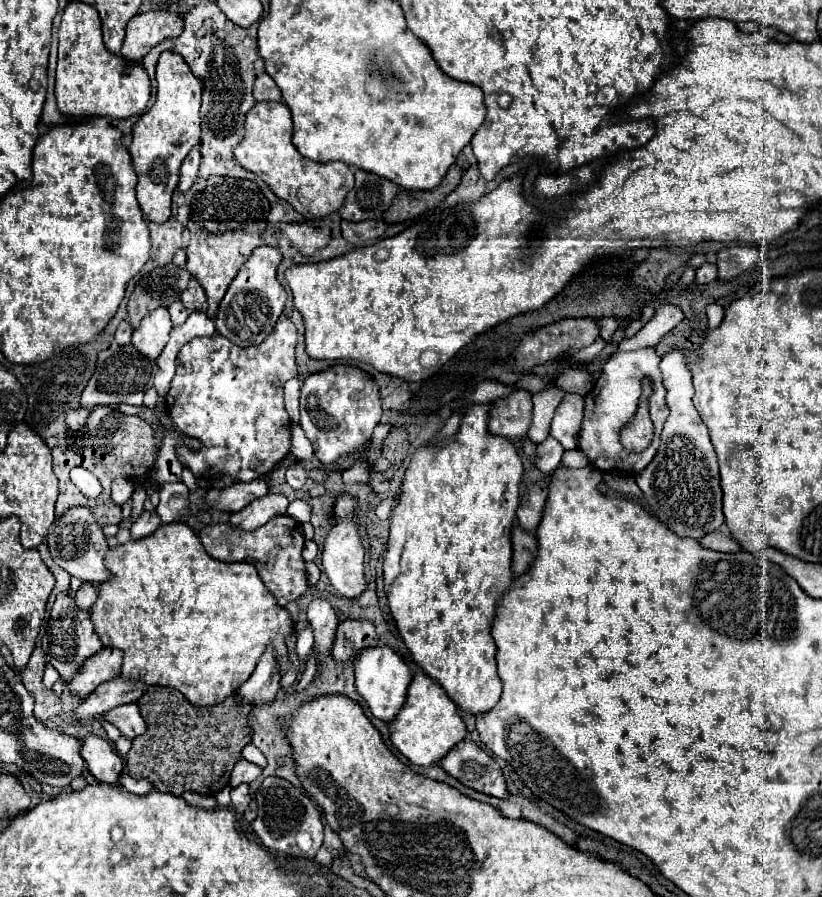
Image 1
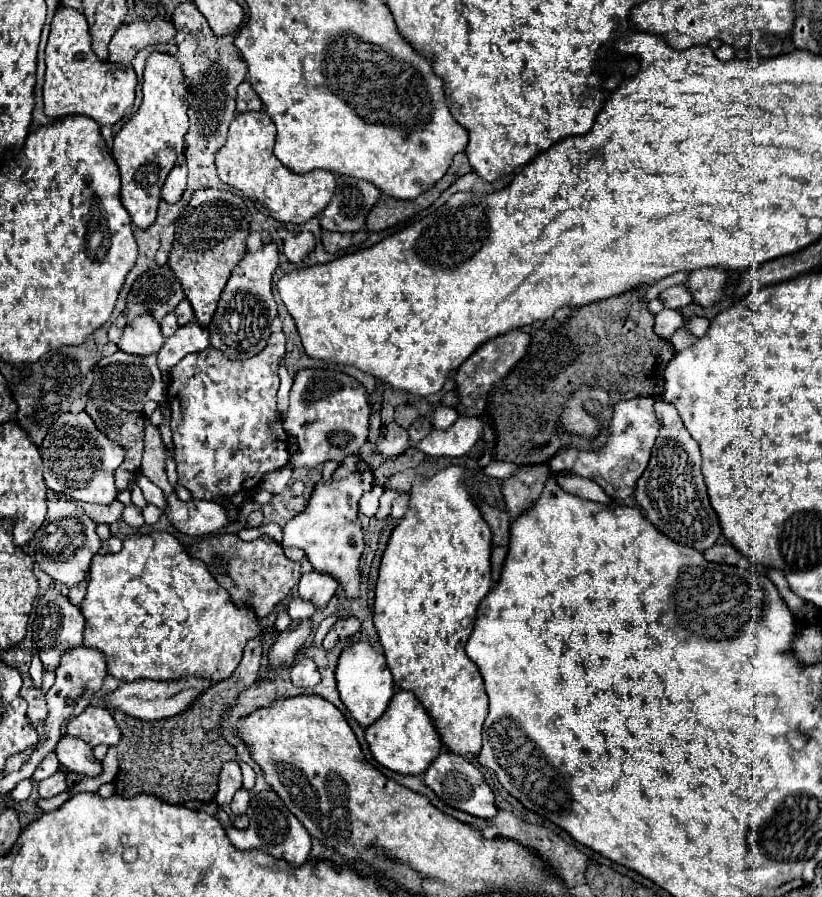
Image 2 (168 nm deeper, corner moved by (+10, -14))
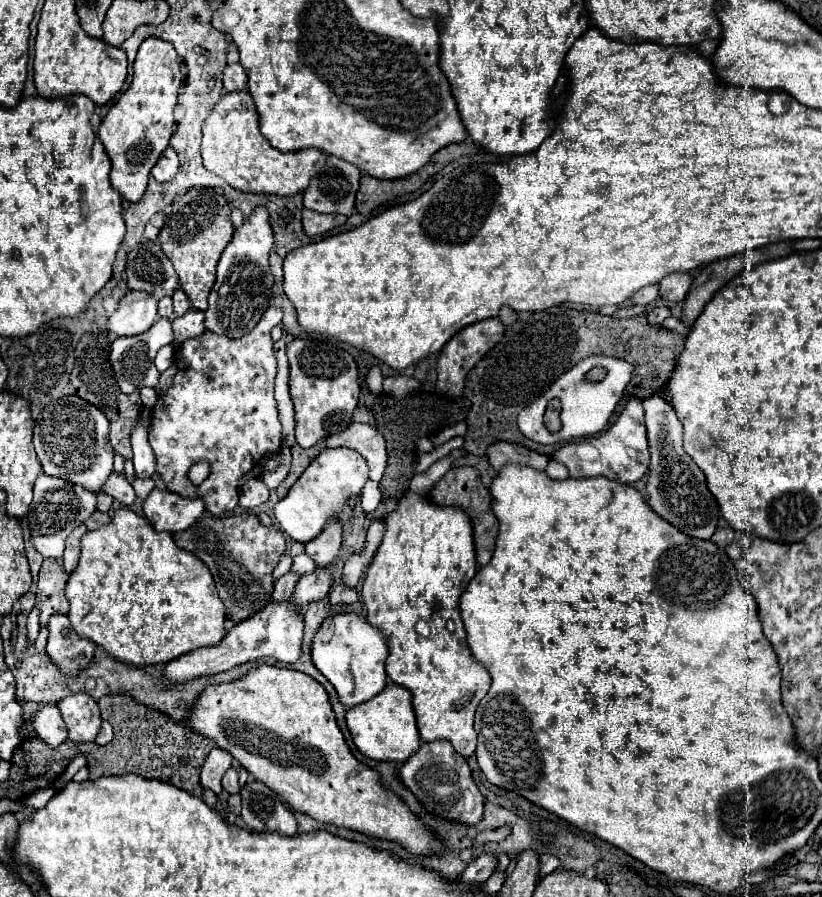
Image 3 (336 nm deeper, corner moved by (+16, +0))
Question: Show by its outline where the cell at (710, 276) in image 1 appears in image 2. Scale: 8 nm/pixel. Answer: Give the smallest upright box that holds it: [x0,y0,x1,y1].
[660,284,694,308]

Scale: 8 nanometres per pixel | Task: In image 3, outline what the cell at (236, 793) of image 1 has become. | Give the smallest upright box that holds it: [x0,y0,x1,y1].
[222,768,240,794]

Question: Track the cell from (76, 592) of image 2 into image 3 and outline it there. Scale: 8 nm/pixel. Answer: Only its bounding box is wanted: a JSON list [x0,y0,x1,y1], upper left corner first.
[64,524,86,572]

